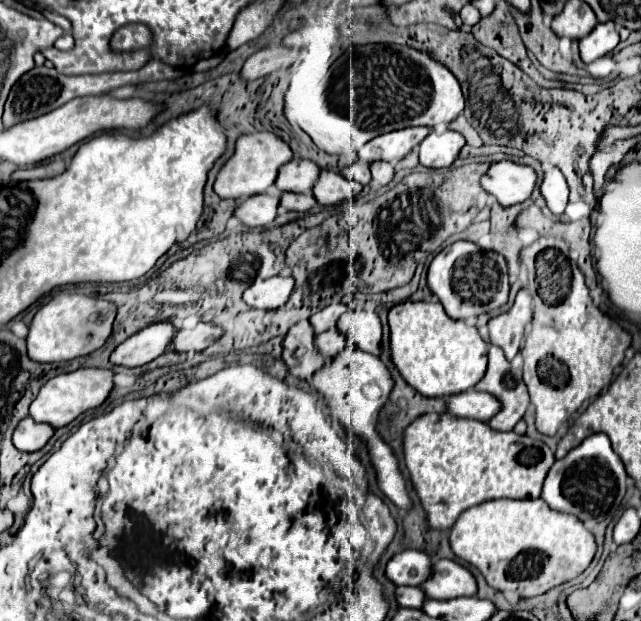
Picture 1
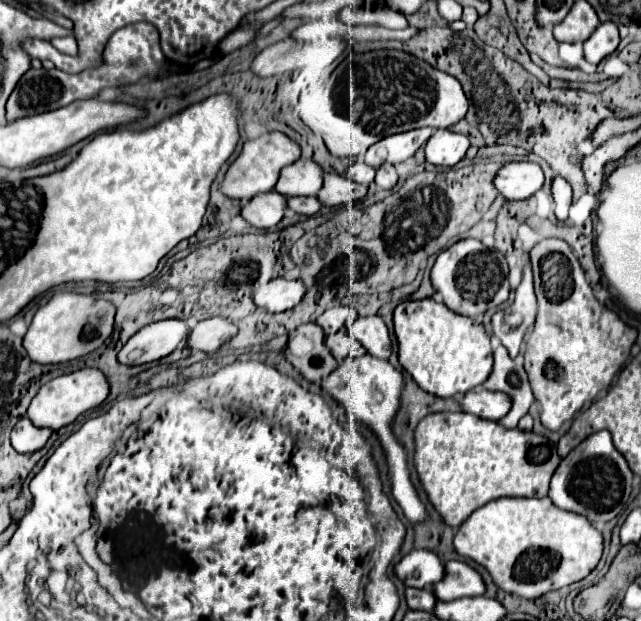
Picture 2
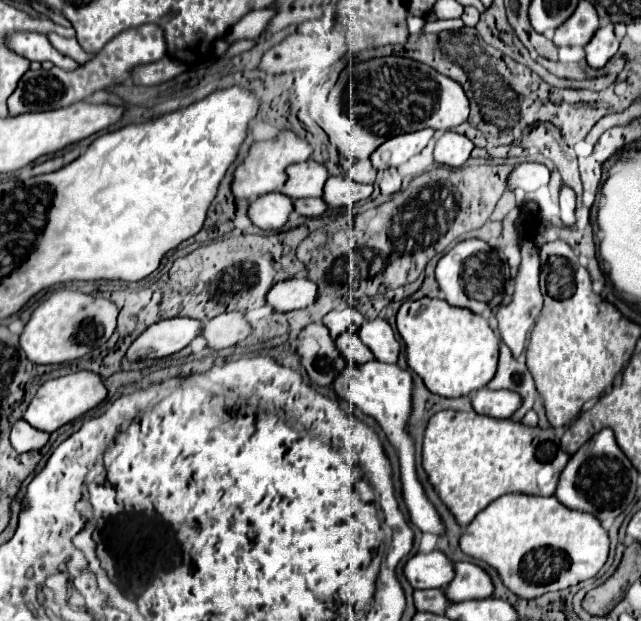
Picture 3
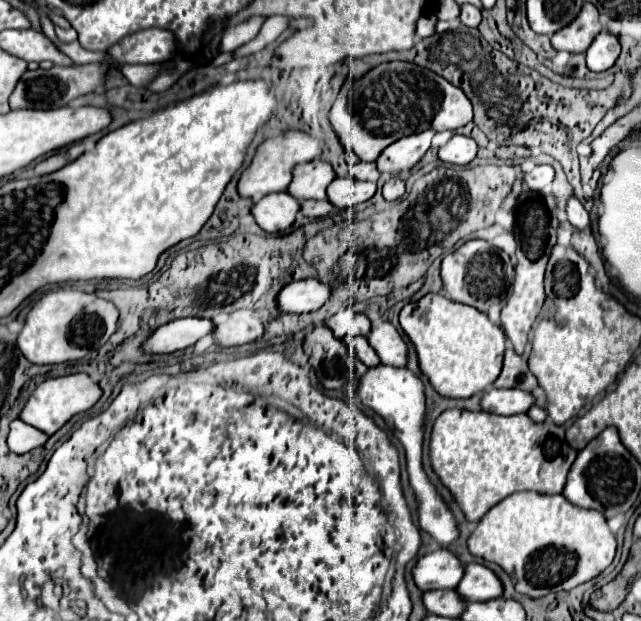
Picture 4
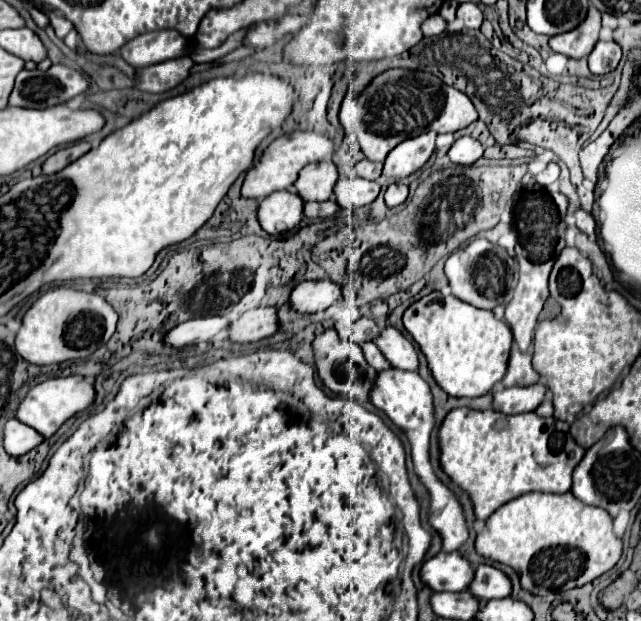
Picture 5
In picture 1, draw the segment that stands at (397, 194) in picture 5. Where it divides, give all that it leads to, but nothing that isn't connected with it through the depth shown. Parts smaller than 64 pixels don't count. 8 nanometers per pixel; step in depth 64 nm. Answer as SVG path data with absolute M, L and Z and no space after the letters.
M376 160L370 164L370 172L372 172L372 182L374 184L380 184L380 186L386 186L392 176L394 176L394 168L390 162L384 162L384 160Z

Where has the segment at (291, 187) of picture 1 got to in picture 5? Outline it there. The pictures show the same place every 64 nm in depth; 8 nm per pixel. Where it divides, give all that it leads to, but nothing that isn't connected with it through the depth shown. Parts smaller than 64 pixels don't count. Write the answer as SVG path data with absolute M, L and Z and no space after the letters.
M322 160L322 162L314 162L314 164L306 164L292 190L304 200L304 202L324 202L328 198L332 198L332 188L338 180L338 168L332 160Z

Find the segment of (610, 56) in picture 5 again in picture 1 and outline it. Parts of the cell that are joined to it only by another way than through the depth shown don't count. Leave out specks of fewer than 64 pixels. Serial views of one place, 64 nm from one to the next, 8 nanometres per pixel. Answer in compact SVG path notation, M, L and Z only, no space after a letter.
M612 22L596 24L594 30L580 40L580 58L584 64L594 62L596 58L612 52L618 46L618 42L618 30Z

